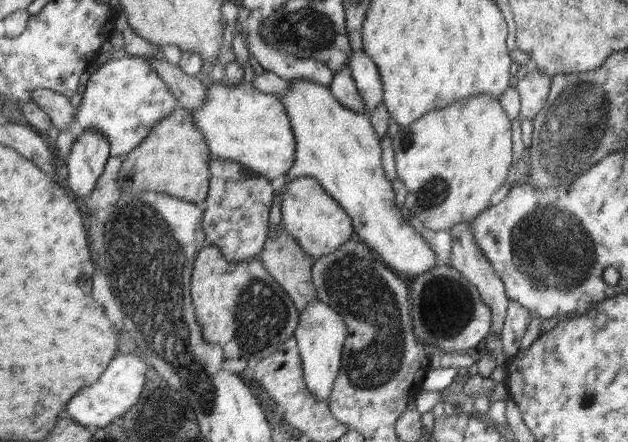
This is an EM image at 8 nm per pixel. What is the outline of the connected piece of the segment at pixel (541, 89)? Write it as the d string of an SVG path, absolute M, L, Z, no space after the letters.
M531 65L531 72L527 72L516 90L520 97L520 116L521 119L529 119L532 121L535 115L545 106L548 99L549 87L551 87L551 77L543 74L540 68Z

